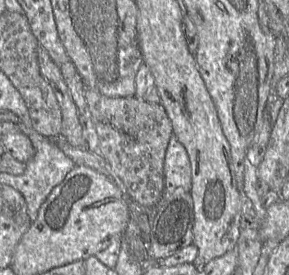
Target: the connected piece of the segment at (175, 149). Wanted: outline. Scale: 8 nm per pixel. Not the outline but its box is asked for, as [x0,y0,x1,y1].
[162,134,191,198]

